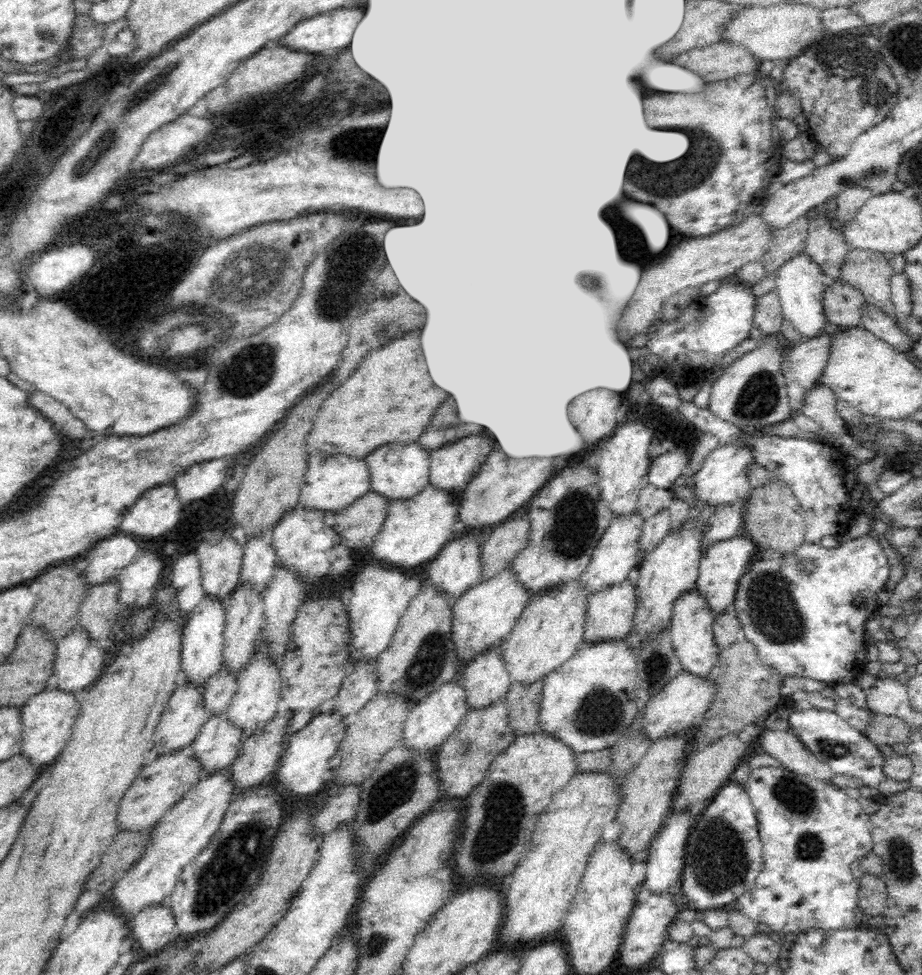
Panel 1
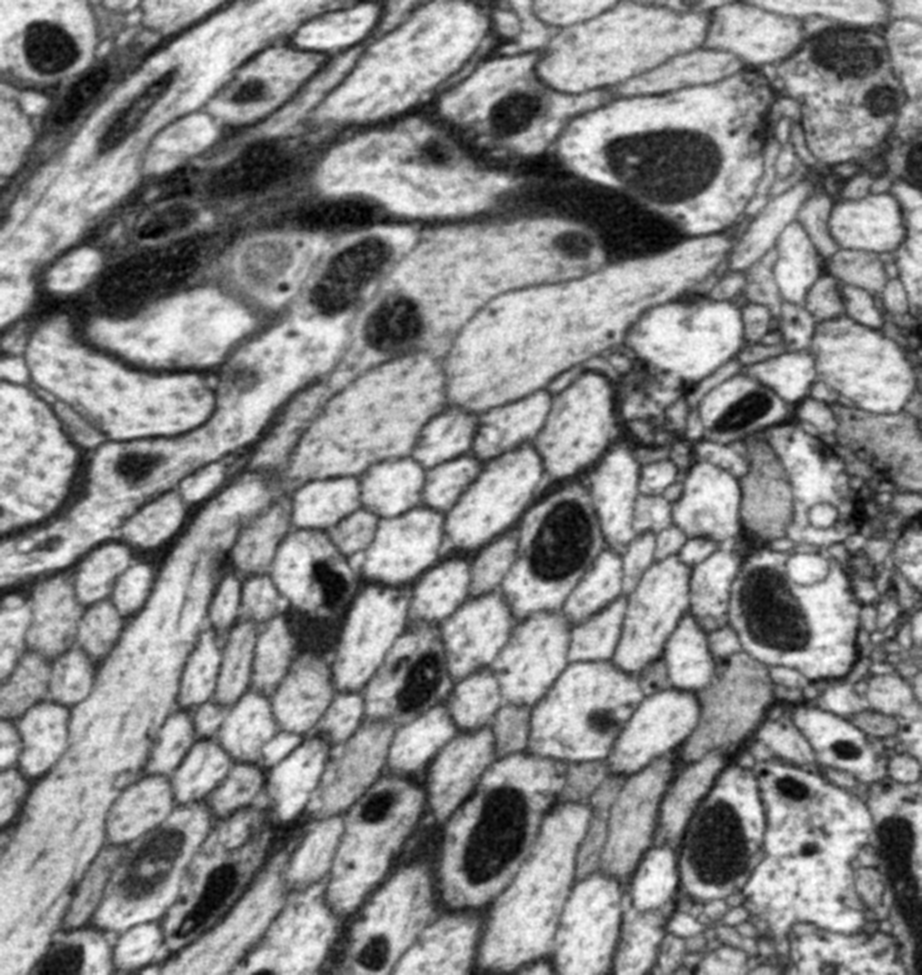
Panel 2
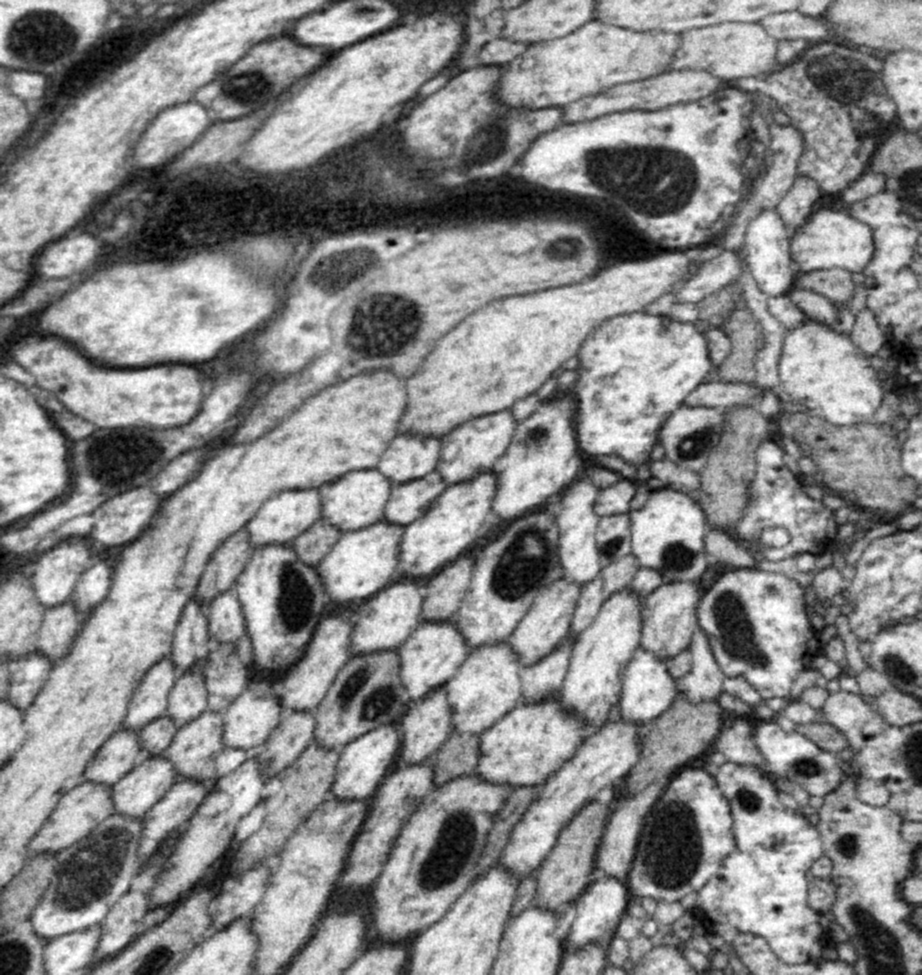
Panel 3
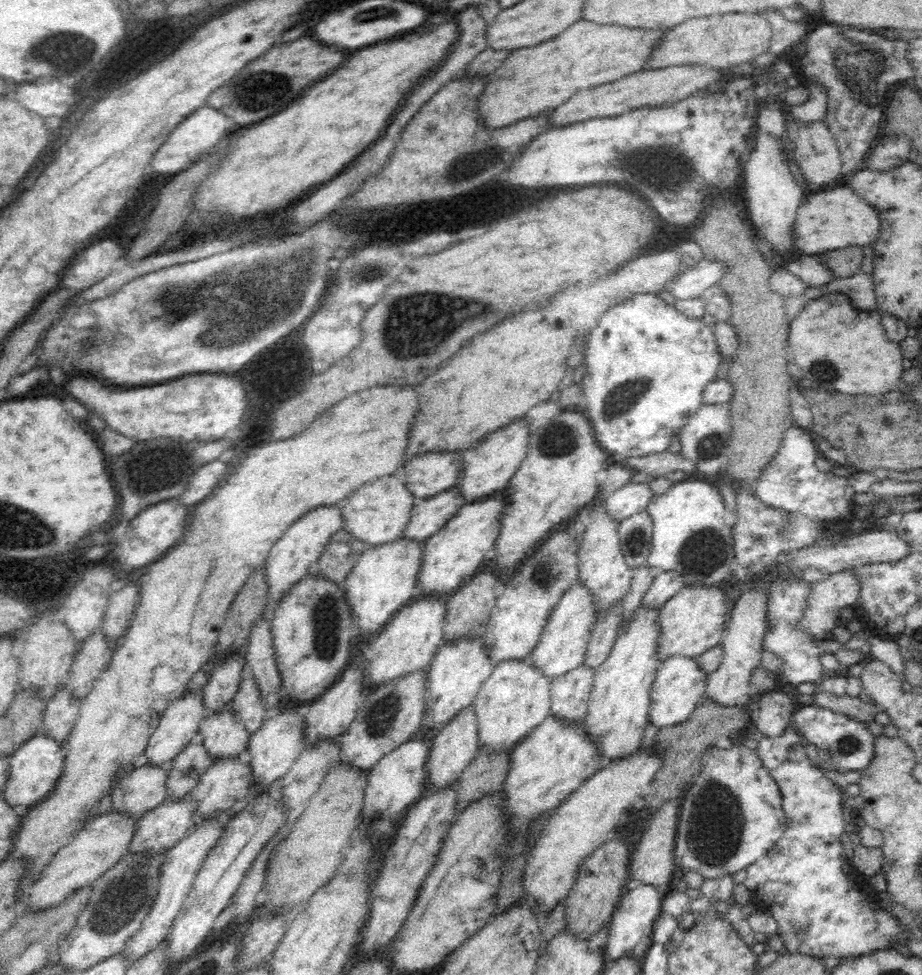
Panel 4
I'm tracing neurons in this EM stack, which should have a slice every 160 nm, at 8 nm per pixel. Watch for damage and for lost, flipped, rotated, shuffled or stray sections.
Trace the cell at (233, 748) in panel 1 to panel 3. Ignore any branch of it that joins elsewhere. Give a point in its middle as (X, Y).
(139, 790)

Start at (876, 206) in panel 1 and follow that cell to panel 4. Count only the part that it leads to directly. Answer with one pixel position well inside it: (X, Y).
(836, 218)

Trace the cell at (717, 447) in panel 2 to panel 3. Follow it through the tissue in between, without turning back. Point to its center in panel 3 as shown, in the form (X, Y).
(677, 479)

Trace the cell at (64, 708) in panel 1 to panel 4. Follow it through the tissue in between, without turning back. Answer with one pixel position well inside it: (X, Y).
(34, 769)

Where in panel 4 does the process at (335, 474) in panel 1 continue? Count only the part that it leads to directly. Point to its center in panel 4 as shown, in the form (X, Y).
(293, 557)

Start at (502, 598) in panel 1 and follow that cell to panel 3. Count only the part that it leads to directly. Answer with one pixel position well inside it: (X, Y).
(428, 658)

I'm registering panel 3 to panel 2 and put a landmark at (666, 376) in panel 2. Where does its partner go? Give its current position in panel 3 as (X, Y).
(642, 388)

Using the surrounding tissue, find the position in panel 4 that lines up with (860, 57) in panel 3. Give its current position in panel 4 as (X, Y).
(870, 36)

